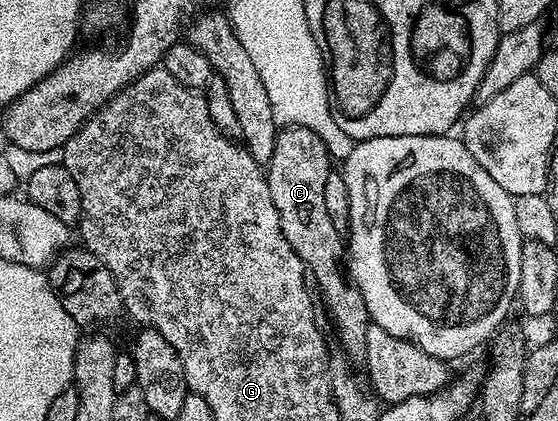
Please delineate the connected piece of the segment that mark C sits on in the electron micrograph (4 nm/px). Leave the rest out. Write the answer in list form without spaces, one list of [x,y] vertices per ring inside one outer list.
[[[285,126],[276,135],[276,143],[274,144],[274,156],[272,157],[271,162],[267,163],[267,166],[266,166],[266,177],[268,179],[268,187],[270,188],[270,196],[274,200],[274,208],[278,208],[278,220],[282,224],[282,236],[286,236],[286,242],[288,244],[290,244],[290,248],[294,252],[298,252],[298,256],[304,262],[306,270],[307,270],[307,273],[310,275],[311,281],[314,283],[315,289],[318,291],[318,294],[319,294],[319,290],[318,289],[320,289],[320,294],[321,294],[322,297],[324,297],[324,306],[325,306],[326,309],[328,309],[328,314],[329,314],[330,317],[332,317],[333,324],[336,325],[336,334],[337,334],[338,337],[340,337],[340,342],[341,342],[342,345],[344,345],[345,352],[349,354],[349,356],[347,355],[347,357],[349,359],[351,359],[351,361],[353,363],[355,363],[354,361],[356,361],[356,364],[360,364],[360,363],[363,363],[364,357],[366,356],[366,332],[368,331],[368,327],[370,325],[370,319],[369,319],[369,316],[368,316],[368,309],[366,308],[366,300],[362,300],[362,292],[360,291],[359,288],[356,287],[355,282],[353,282],[351,277],[349,277],[349,275],[346,273],[346,266],[345,266],[345,263],[344,263],[345,258],[346,258],[346,242],[345,242],[345,239],[342,237],[341,231],[338,231],[338,230],[336,230],[334,228],[334,220],[330,220],[330,212],[326,212],[326,180],[334,172],[334,166],[332,166],[332,165],[334,165],[334,159],[333,159],[332,155],[329,154],[328,149],[326,148],[326,144],[322,144],[322,136],[318,136],[314,132],[310,132],[310,128],[302,128],[301,126]]]

